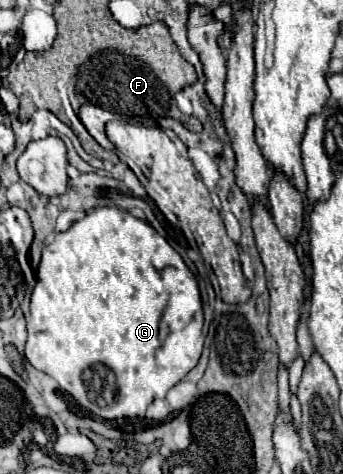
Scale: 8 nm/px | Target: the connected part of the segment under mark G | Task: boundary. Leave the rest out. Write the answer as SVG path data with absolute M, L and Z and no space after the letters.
M94 208L82 220L74 222L66 232L56 232L48 238L42 250L40 266L36 270L37 283L31 295L30 316L26 318L28 337L24 356L40 372L52 376L59 389L68 392L80 406L100 416L102 420L116 418L142 418L146 408L156 398L166 398L166 392L178 384L200 360L204 335L202 333L204 315L200 290L194 274L184 264L180 254L146 222L134 218L130 212L120 208Z

